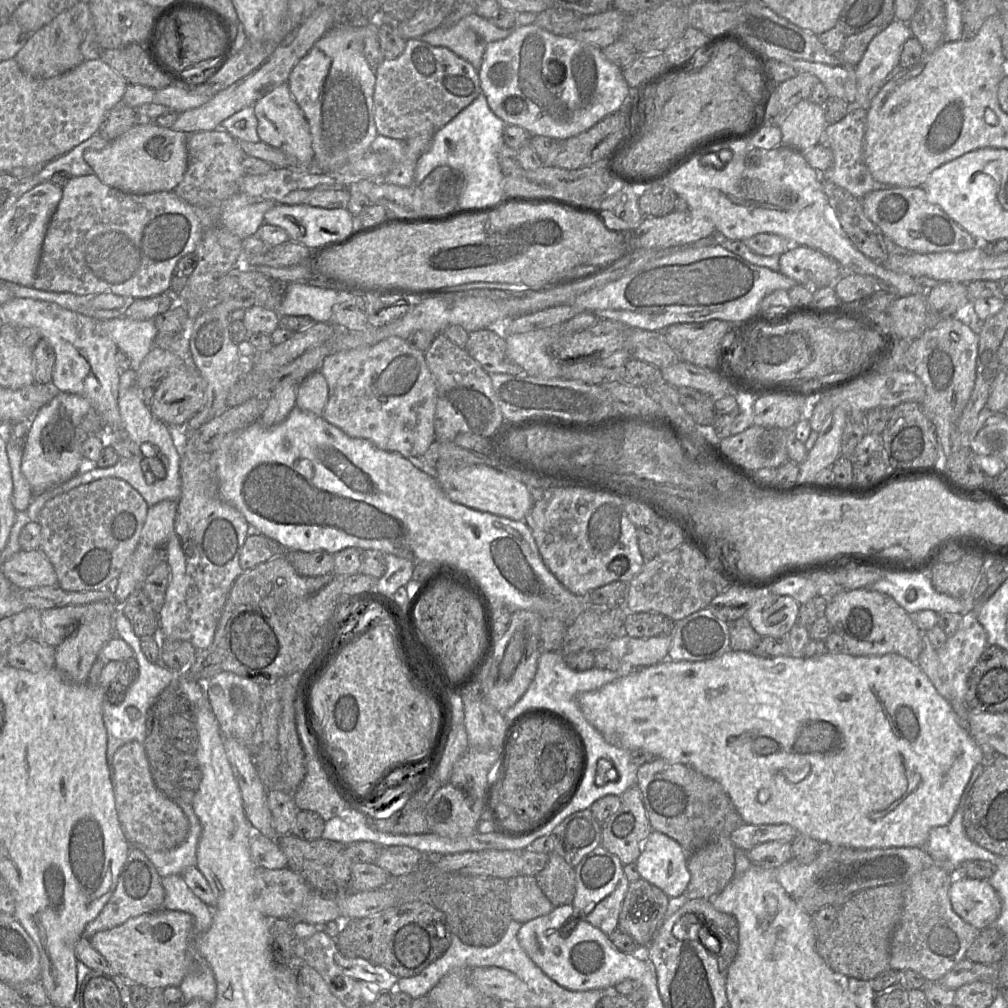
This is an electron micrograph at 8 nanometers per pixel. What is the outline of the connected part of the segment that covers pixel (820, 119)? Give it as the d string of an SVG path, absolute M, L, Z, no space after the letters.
M803 99L775 124L781 130L781 145L803 153L818 144L825 129L823 105Z

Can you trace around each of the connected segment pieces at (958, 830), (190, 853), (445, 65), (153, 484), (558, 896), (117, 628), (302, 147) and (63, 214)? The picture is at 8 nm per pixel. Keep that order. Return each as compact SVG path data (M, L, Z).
M984 760L974 767L951 821L932 828L923 847L935 864L947 872L953 872L967 860L984 860L993 864L1001 857L972 842L967 837L963 825L964 813L970 802L970 791L974 782L984 772L985 763Z
M179 797L173 800L181 807L189 821L189 831L184 842L170 850L152 850L141 844L131 844L141 850L153 863L161 877L180 875L197 863L197 846L201 835L201 824L195 815L192 802L184 802Z
M416 39L406 40L403 52L393 60L384 59L375 70L373 118L377 134L392 139L430 138L469 106L481 93L478 70L447 48Z
M129 369L124 372L121 371L119 409L122 419L122 428L141 448L143 444L148 444L150 453L147 453L146 457L120 457L115 465L106 468L101 468L95 466L93 463L85 462L84 468L71 479L66 481L61 487L56 488L53 491L46 491L34 495L27 509L27 514L32 522L37 522L39 513L48 500L77 488L81 483L84 485L106 477L120 478L128 482L142 495L149 507L163 500L178 501L180 499L181 440L172 428L158 420L152 414L150 406L148 406L144 400L143 390L141 390L136 384L136 376L137 373L134 369Z
M552 851L545 867L535 875L536 882L554 907L571 904L575 896L575 867Z
M117 606L114 615L114 635L123 639L134 651L139 665L137 680L127 687L124 700L120 704L112 704L106 699L103 702L103 720L107 732L107 763L112 780L112 760L114 753L124 744L136 741L141 744L146 739L147 713L158 695L176 680L177 674L163 664L150 662L141 649L141 638L137 636L128 618Z
M288 84L277 86L257 100L254 104L254 112L258 121L257 134L260 141L295 158L297 164L293 168L301 168L304 171L309 169L314 157L309 125L302 110L292 98Z
M94 174L70 178L62 190L62 198L45 234L32 287L47 292L81 296L114 294L130 301L169 293L177 262L195 252L207 229L222 225L242 240L255 237L264 224L265 213L277 205L271 200L238 193L221 205L194 206L178 197L174 191L126 194L102 183Z

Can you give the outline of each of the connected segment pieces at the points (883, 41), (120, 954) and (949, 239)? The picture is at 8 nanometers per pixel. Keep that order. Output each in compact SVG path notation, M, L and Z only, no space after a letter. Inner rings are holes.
M893 20L877 34L869 43L862 59L856 66L857 94L851 107L867 110L872 99L885 85L895 68L899 64L903 44L912 36L911 29L906 23Z
M160 910L99 931L90 944L106 959L114 973L131 984L155 988L179 987L189 970L189 946L193 917L185 912Z
M885 187L866 194L862 208L884 238L913 253L962 252L980 248L980 242L928 200L923 187Z

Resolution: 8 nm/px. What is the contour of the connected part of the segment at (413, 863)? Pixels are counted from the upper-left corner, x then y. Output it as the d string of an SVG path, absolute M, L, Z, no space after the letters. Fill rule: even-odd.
M408 846L383 847L376 864L392 877L412 873L422 863L423 854Z

